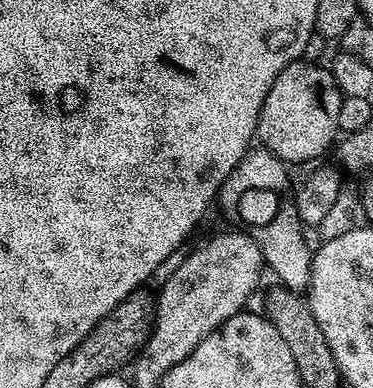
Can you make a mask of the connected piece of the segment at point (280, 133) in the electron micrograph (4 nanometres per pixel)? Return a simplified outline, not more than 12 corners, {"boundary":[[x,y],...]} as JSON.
{"boundary":[[295,60],[272,82],[261,147],[302,164],[339,135],[329,67]]}

